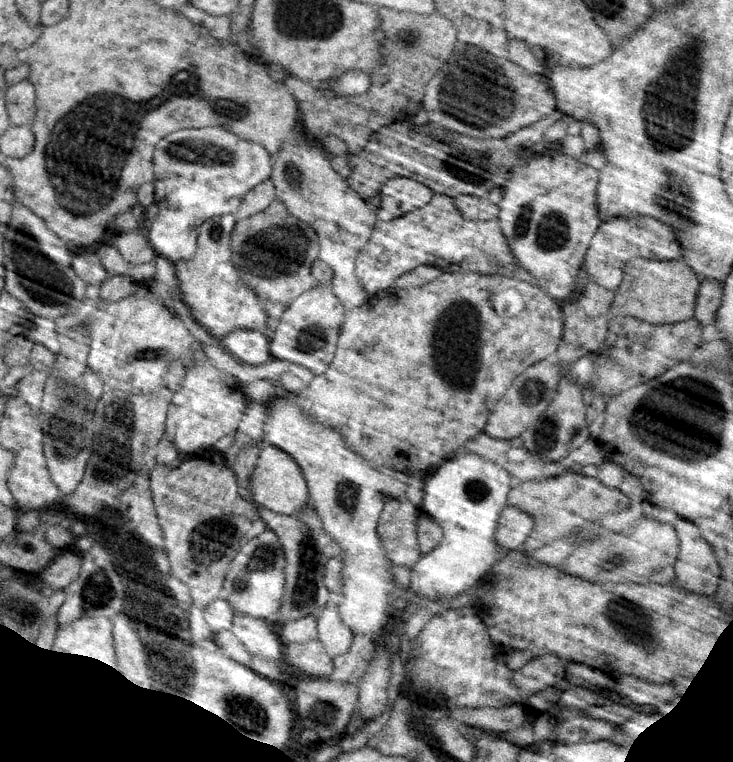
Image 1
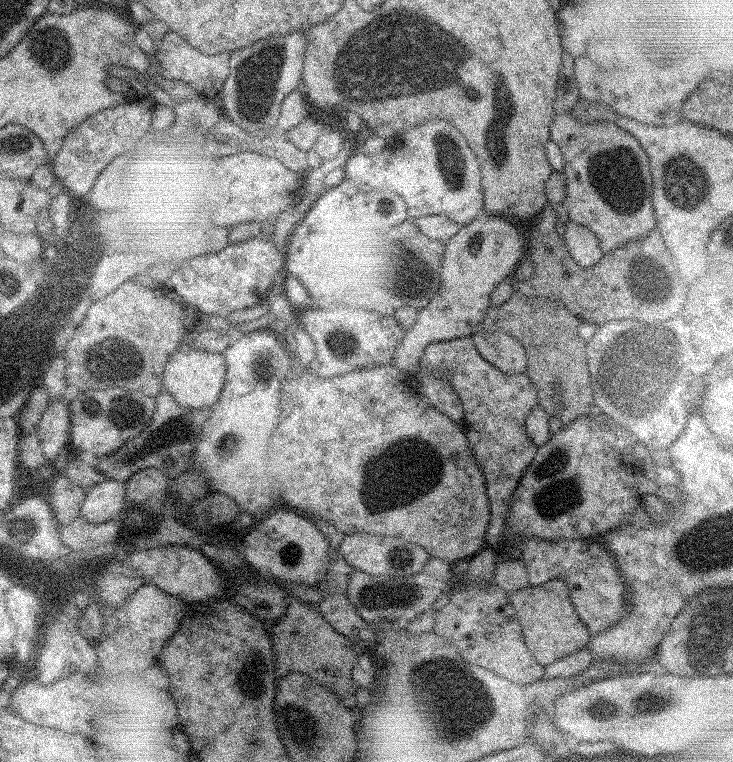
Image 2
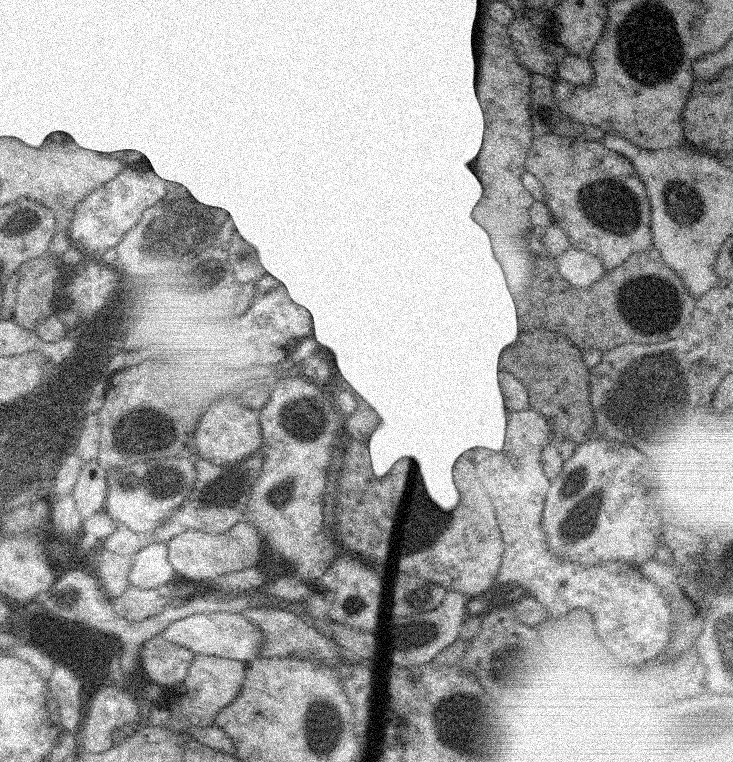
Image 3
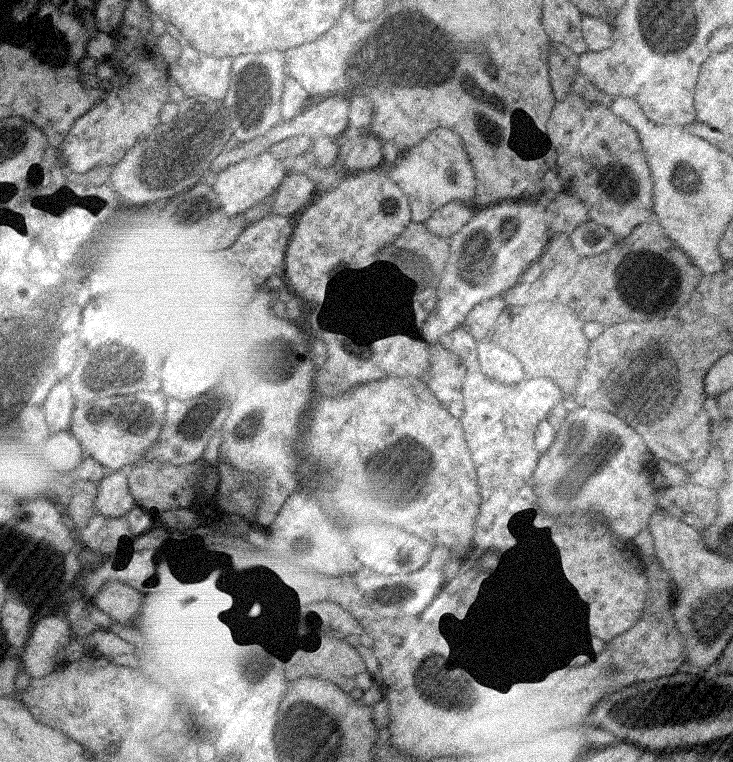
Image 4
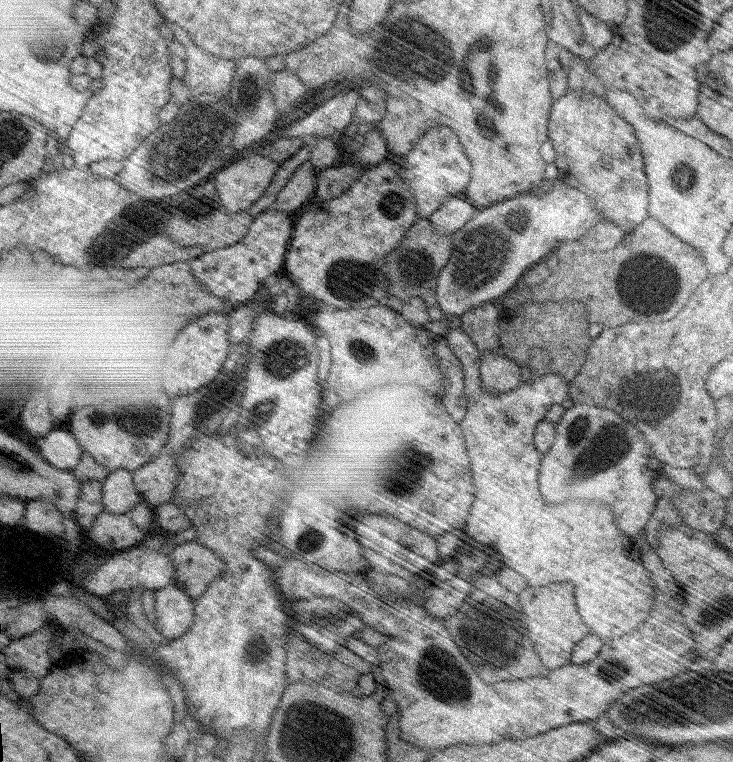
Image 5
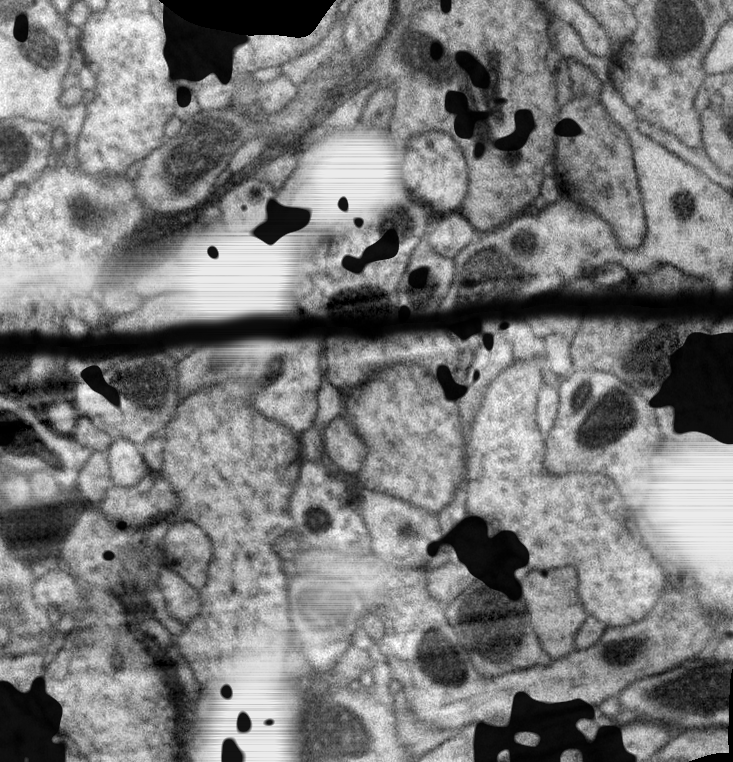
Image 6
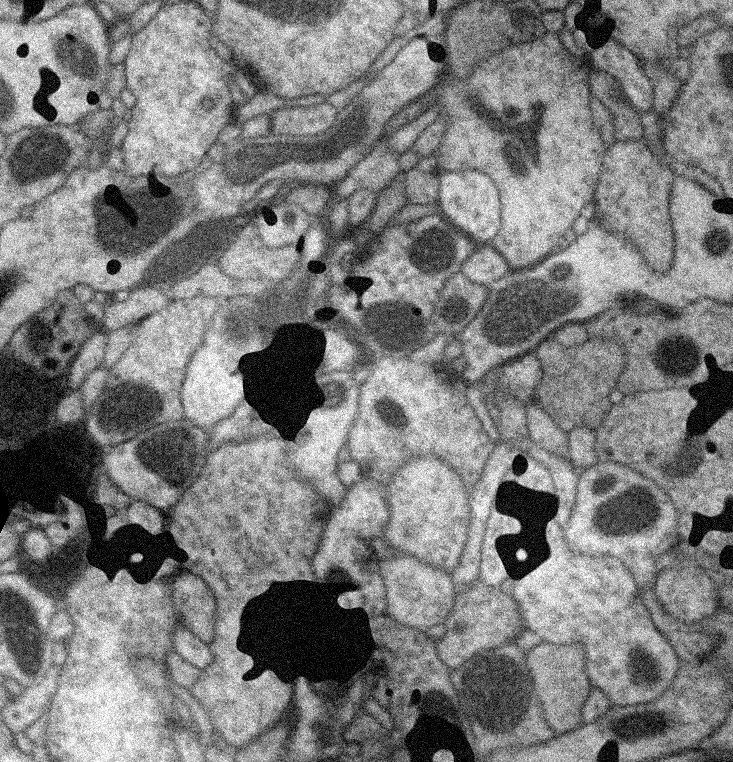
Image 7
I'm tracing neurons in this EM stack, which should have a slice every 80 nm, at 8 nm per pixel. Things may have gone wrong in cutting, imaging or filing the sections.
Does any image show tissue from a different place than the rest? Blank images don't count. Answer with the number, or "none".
none

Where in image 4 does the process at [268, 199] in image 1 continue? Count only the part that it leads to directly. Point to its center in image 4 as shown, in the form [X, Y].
[489, 248]

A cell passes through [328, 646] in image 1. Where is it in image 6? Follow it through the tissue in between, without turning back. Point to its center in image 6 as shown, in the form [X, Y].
[126, 465]

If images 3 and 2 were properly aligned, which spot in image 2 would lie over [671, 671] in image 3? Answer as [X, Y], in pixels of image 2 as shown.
[640, 648]

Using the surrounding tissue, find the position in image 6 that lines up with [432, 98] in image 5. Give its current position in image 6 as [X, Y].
[432, 107]

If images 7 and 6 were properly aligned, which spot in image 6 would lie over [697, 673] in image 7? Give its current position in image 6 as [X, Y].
[693, 585]

